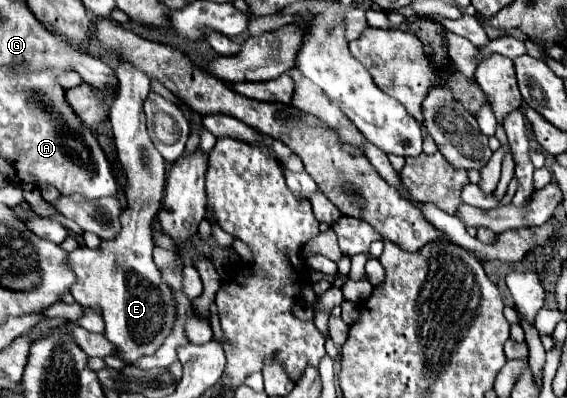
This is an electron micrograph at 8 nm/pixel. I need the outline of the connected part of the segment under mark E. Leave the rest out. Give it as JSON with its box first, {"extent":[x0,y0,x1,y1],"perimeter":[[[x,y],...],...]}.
{"extent":[67,58,175,362],"perimeter":[[[123,58],[115,66],[115,76],[119,80],[119,94],[111,106],[109,122],[113,126],[117,158],[127,178],[124,187],[127,208],[120,216],[123,228],[115,240],[103,240],[97,250],[81,246],[67,256],[77,276],[77,282],[71,286],[75,302],[81,306],[99,306],[105,320],[105,336],[117,346],[117,356],[135,362],[145,354],[153,354],[169,336],[175,326],[175,296],[171,296],[171,288],[163,284],[161,272],[151,256],[151,224],[163,200],[165,160],[155,150],[145,126],[143,102],[149,94],[149,76]]]}

